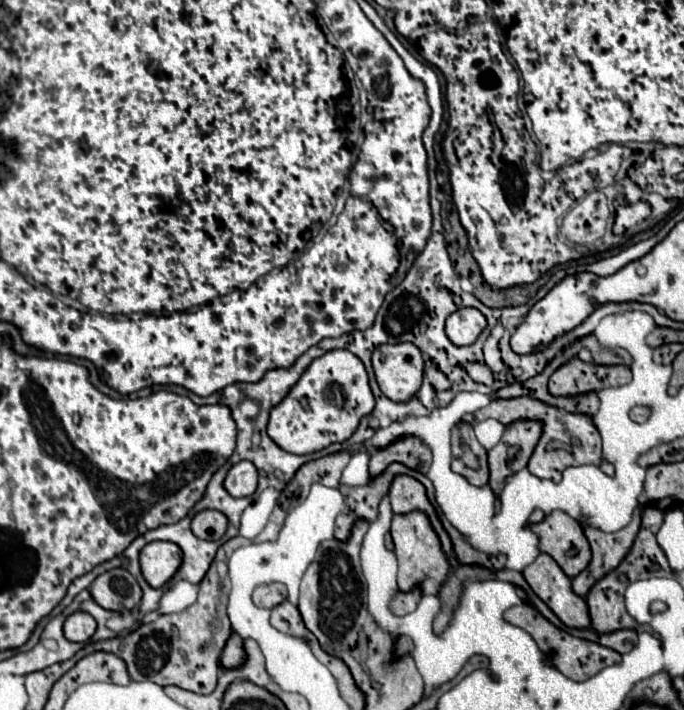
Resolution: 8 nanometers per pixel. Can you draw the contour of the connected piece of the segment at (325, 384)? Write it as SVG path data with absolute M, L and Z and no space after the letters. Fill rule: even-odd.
M333 349L313 359L283 401L271 409L267 435L287 453L315 453L331 443L349 439L361 417L369 415L373 407L375 399L361 359L347 349Z

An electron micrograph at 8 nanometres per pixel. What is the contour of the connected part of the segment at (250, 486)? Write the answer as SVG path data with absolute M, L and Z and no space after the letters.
M239 461L225 477L225 489L233 497L249 497L257 489L257 469L251 461Z

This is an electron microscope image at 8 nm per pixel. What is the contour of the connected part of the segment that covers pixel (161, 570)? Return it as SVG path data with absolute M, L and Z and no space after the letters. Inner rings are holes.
M171 541L147 543L139 555L141 573L151 587L165 585L181 565L181 551Z

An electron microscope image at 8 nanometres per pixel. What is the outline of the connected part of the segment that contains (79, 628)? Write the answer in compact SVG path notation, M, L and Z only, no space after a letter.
M75 611L71 613L65 623L63 623L63 633L69 641L79 641L79 643L87 643L89 637L95 633L97 623L95 619L85 613L85 611Z

